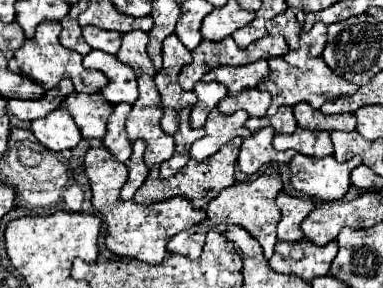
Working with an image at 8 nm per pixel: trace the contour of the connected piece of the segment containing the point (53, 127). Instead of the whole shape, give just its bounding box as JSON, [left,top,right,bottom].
[31,107,81,151]

